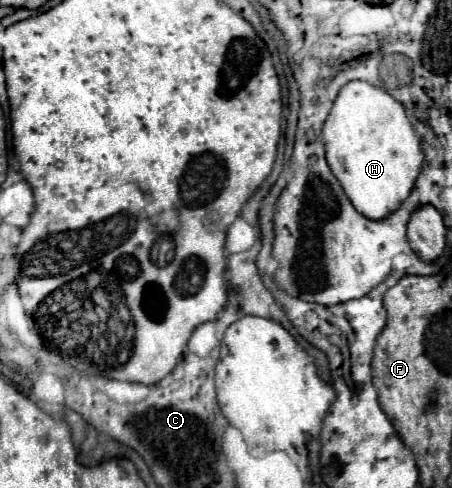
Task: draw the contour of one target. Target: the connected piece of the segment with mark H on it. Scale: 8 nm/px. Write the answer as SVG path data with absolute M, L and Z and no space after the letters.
M348 82L338 92L324 122L326 162L352 206L368 220L384 220L410 196L422 172L424 154L404 106L386 90L368 82Z

